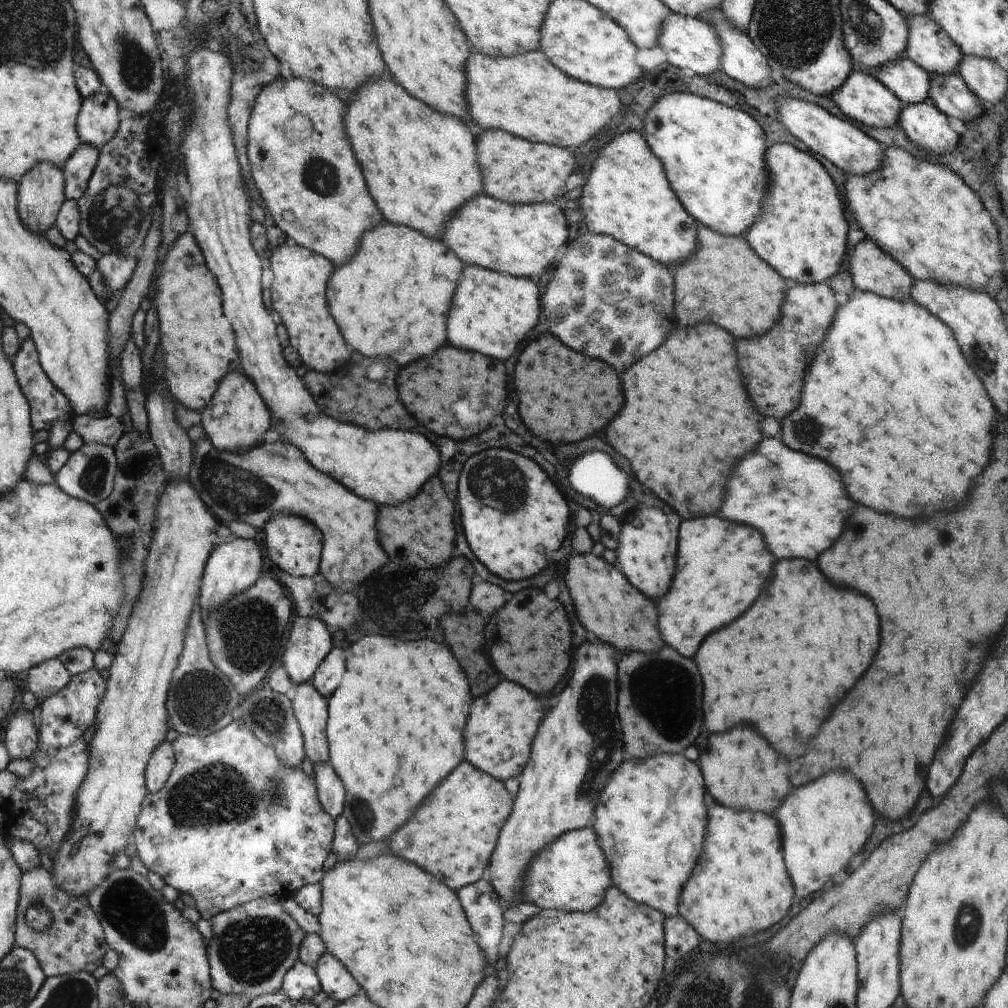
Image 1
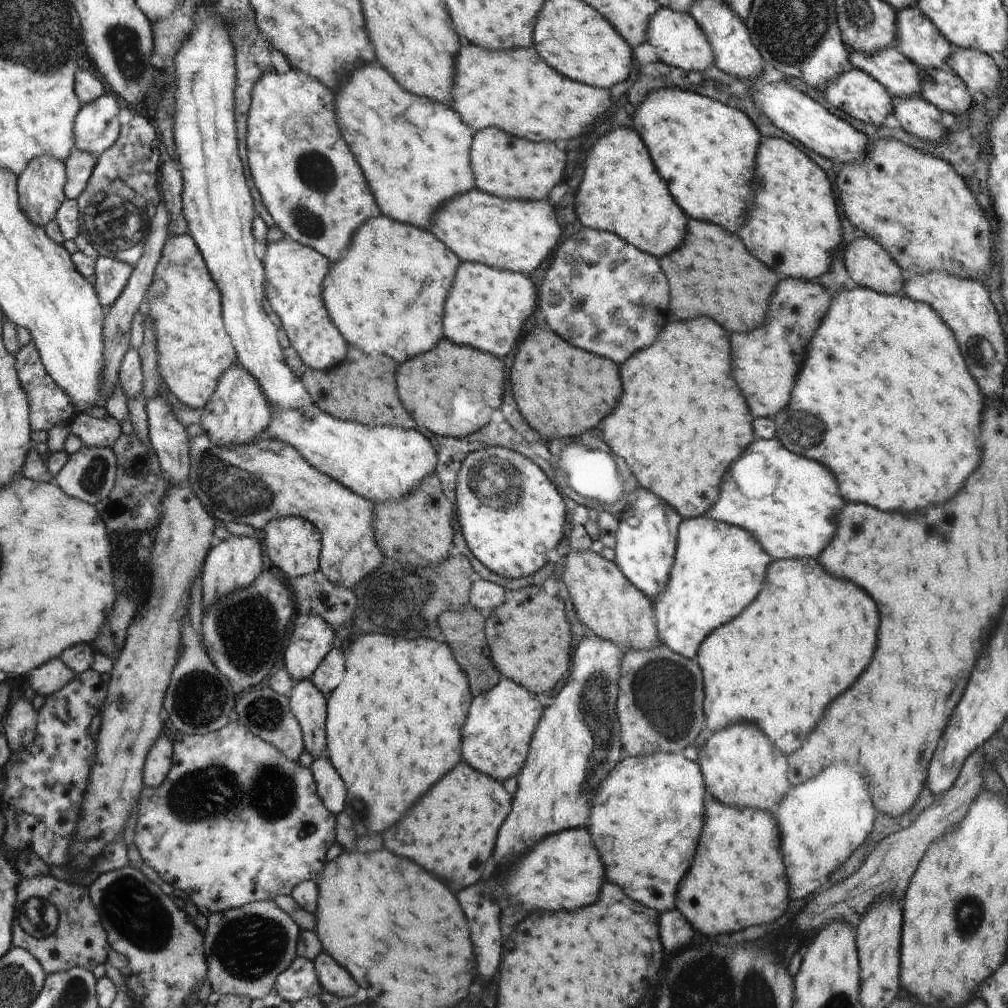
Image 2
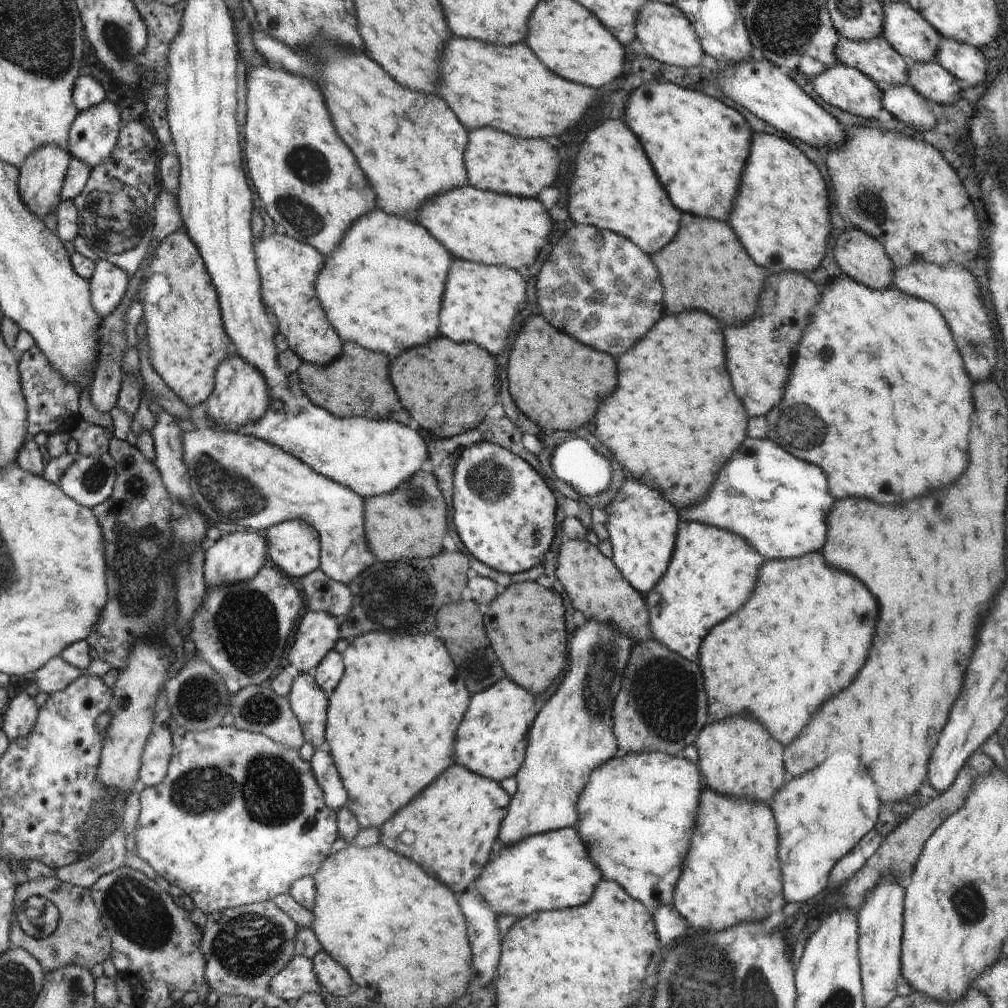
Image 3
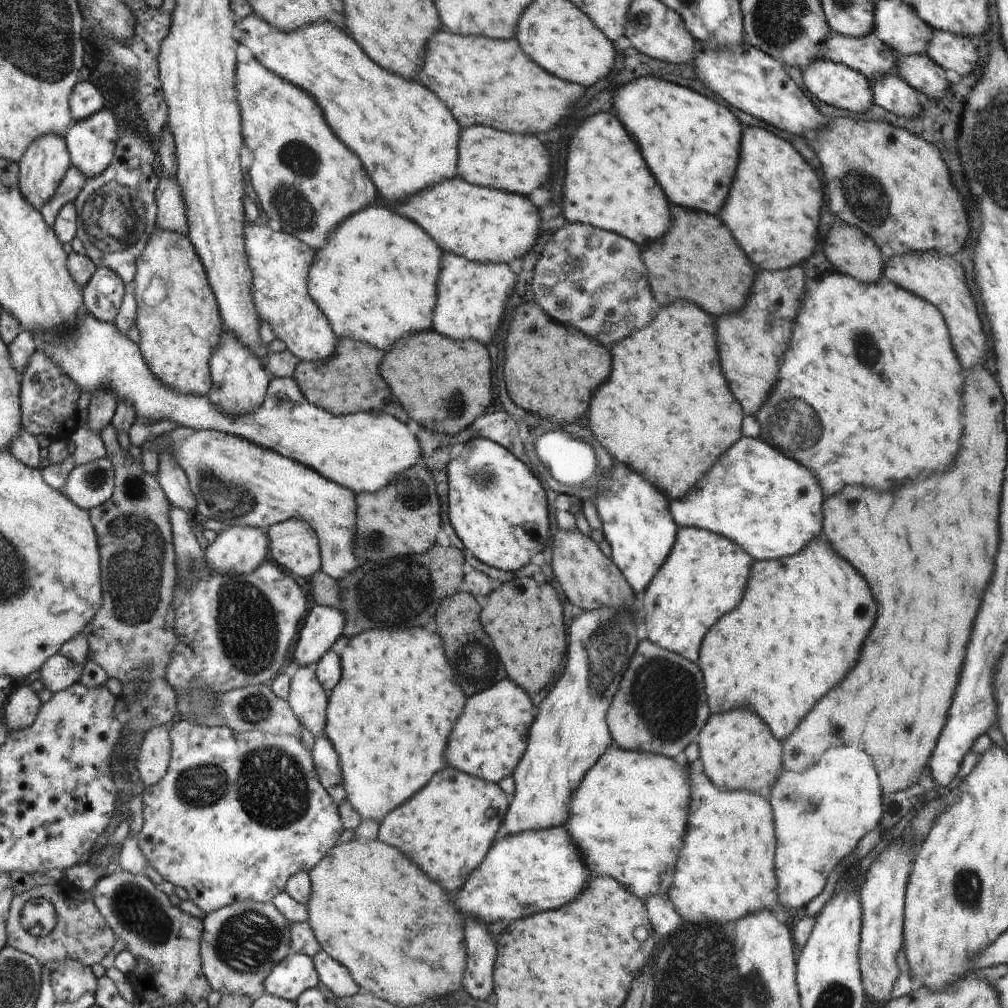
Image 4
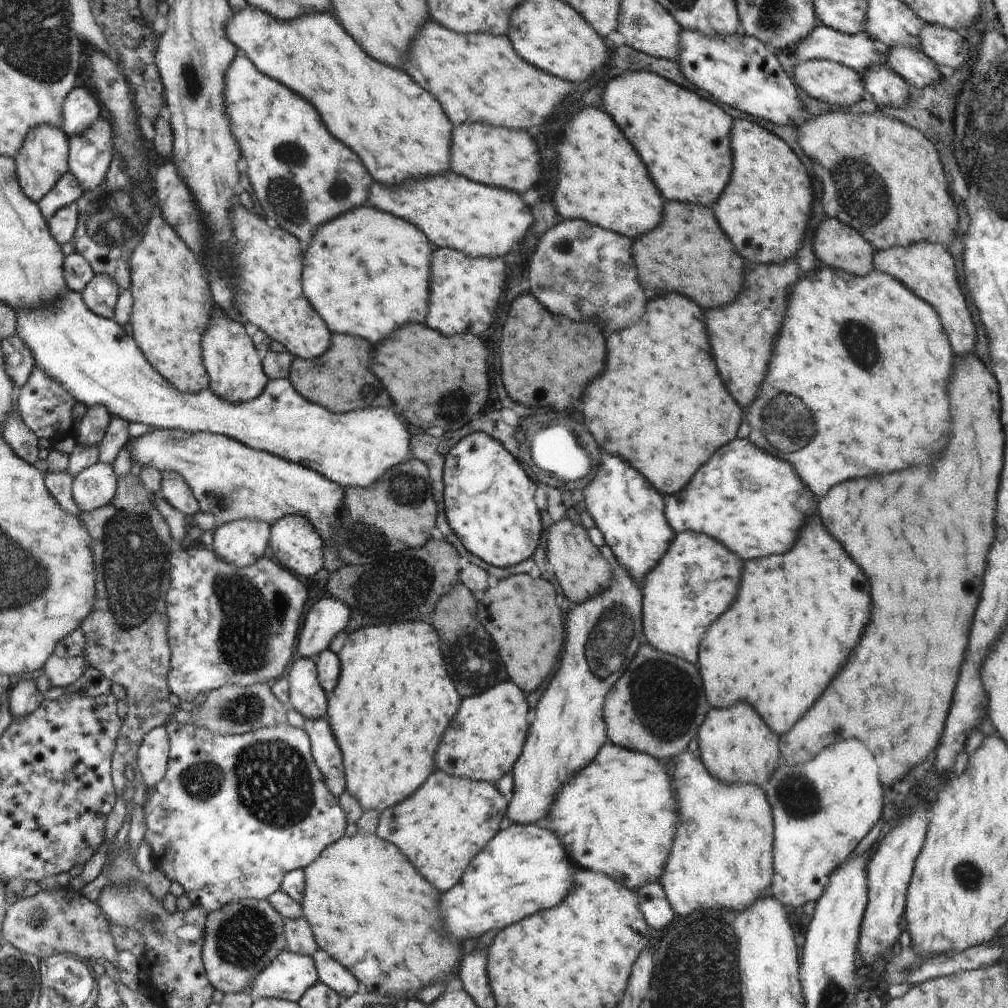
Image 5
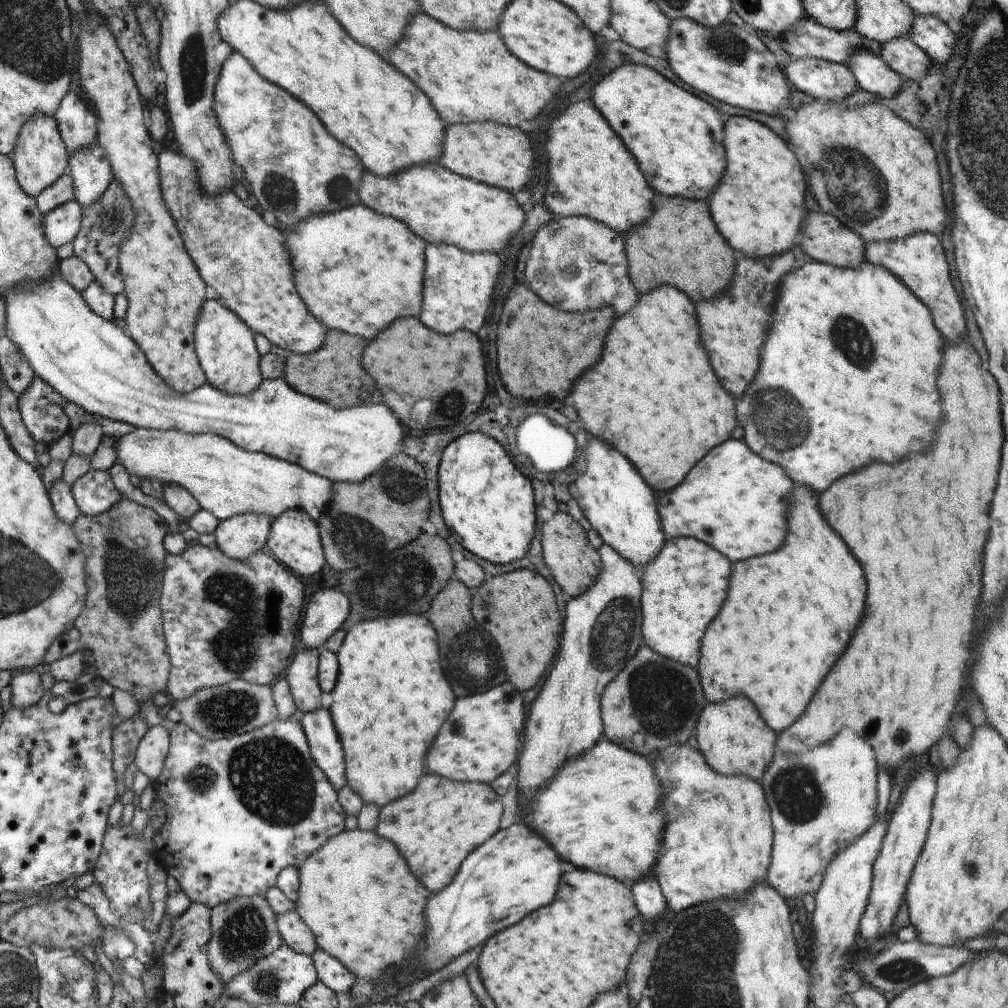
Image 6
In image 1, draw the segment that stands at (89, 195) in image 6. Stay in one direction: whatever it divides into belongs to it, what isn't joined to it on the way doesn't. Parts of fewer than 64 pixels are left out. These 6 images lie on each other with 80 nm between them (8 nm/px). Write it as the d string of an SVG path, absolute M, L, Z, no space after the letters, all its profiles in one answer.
M107 91L86 97L78 116L78 133L82 145L100 150L116 134L121 120L116 99Z

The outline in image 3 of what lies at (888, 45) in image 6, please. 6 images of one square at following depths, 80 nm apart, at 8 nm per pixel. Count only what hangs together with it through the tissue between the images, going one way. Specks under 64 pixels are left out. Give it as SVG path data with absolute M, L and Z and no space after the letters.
M938 62L910 64L907 84L927 101L942 105L958 103L963 92L955 76Z

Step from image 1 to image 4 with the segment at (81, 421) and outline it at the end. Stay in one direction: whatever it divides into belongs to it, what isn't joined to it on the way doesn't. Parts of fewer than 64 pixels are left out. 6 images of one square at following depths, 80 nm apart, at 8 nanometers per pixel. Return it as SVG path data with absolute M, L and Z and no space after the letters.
M87 425L78 426L70 440L74 442L75 466L106 457L107 450L101 436Z

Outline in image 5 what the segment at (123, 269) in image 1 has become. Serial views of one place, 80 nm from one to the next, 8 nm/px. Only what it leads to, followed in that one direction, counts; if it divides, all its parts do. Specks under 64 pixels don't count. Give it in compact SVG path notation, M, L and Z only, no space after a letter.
M95 274L94 278L82 290L80 296L83 297L84 304L96 316L113 320L115 317L115 306L119 299L120 288L114 279L107 274Z

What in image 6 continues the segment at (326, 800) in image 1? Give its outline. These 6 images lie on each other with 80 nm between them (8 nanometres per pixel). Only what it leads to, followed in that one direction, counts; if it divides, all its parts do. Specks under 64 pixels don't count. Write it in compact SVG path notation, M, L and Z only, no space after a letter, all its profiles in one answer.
M330 708L304 712L300 723L306 731L315 764L323 770L338 792L347 787L346 752L342 752L342 740L335 728Z

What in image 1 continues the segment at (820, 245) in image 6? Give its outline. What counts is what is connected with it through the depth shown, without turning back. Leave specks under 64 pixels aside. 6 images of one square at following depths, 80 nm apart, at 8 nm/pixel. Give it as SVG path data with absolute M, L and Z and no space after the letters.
M871 240L856 247L848 265L855 288L864 293L900 302L912 300L913 276Z

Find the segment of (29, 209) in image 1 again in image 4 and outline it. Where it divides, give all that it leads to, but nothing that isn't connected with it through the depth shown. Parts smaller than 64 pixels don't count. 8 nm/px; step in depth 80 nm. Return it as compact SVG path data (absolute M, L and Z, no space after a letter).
M54 133L36 139L17 163L19 164L19 184L23 196L38 210L46 206L52 195L58 190L59 184L66 178L67 171L72 165L67 141L63 136Z

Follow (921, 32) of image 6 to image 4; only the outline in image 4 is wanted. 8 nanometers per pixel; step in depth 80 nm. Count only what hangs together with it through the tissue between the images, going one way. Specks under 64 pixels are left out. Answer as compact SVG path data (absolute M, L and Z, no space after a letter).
M933 30L926 54L943 69L954 70L962 78L978 74L978 51L968 37Z

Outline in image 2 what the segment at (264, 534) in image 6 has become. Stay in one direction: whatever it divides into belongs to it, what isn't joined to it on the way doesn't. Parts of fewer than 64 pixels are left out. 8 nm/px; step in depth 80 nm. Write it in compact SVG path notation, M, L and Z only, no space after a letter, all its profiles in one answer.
M235 537L218 541L217 545L207 554L207 562L204 563L204 572L201 572L203 582L203 605L208 608L218 599L230 594L239 588L244 588L255 582L262 572L262 564L267 564L267 560L262 560L262 548L258 544L258 539L253 537Z

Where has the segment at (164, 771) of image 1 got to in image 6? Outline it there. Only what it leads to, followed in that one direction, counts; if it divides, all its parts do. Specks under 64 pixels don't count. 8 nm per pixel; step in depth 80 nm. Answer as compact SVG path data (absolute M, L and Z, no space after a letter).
M161 725L148 728L147 735L140 740L135 753L138 770L155 783L163 771L164 760L168 756L168 730Z

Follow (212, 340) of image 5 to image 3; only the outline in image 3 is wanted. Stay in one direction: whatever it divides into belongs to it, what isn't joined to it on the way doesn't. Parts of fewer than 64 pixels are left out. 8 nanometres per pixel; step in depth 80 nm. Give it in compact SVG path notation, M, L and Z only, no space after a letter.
M238 354L231 355L215 372L215 390L205 402L207 418L224 431L238 432L252 423L256 423L268 412L268 385L254 365Z

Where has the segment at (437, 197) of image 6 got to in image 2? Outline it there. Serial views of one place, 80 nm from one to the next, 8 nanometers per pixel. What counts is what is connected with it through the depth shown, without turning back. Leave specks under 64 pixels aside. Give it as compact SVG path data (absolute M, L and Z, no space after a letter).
M471 190L440 208L430 230L436 232L460 260L525 275L542 268L562 234L550 202L505 199L479 190Z

